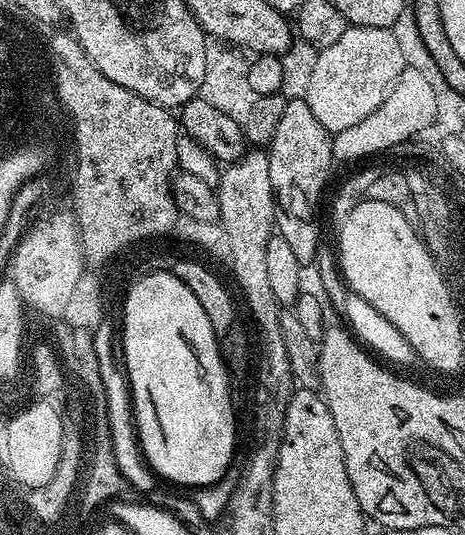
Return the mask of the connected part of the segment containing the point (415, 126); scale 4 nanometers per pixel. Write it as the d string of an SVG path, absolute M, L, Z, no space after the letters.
M413 64L406 66L378 109L358 124L333 135L332 157L335 161L344 162L347 158L363 154L363 151L374 149L384 142L402 144L408 139L404 132L407 132L409 137L421 135L422 131L433 124L437 114L438 96L433 84Z

